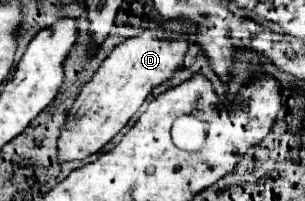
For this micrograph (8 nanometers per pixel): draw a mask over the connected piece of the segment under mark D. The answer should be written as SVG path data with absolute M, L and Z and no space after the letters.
M143 30L137 38L129 38L125 42L121 42L105 60L103 64L99 66L99 70L95 72L95 76L83 86L81 94L77 96L75 104L71 106L69 110L69 120L73 122L65 122L63 128L61 128L61 134L59 134L59 142L57 142L57 156L59 160L65 160L65 162L71 162L71 160L85 160L87 156L91 154L97 154L115 134L119 134L119 130L129 122L129 118L139 110L139 106L145 102L145 98L149 96L149 92L165 82L167 78L173 76L173 72L177 70L177 66L183 62L185 54L187 54L187 48L189 44L179 38L179 40L159 40L155 38L157 30Z

